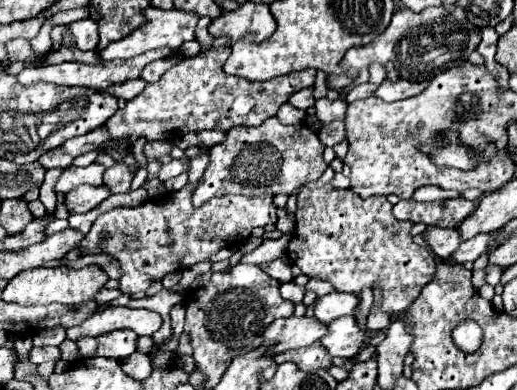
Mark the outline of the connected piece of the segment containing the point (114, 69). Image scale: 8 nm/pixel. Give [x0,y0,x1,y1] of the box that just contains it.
[17,48,173,90]

